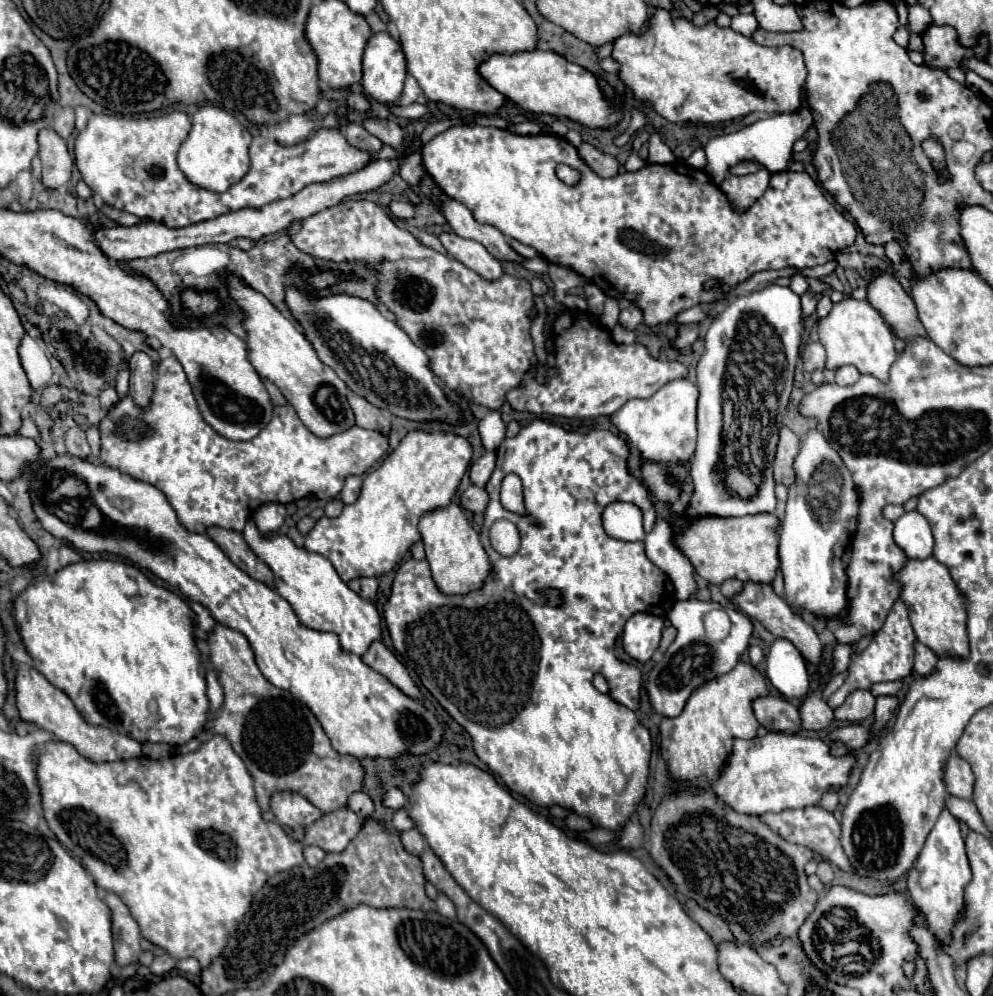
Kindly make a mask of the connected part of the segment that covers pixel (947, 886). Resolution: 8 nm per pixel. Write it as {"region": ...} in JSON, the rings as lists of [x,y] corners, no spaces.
{"region":[[[943,809],[917,857],[917,863],[911,867],[907,875],[907,889],[913,903],[925,915],[931,933],[935,933],[941,941],[949,939],[949,931],[955,925],[959,911],[963,909],[963,887],[969,881],[971,881],[971,867],[965,855],[961,825],[957,817],[949,813],[949,809]]]}

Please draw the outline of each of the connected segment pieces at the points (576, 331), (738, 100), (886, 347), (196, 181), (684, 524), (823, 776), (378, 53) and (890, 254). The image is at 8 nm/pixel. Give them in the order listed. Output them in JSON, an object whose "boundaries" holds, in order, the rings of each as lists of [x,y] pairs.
{"boundaries":[[[[567,309],[559,313],[553,325],[557,373],[549,369],[547,385],[535,381],[535,373],[527,373],[521,387],[507,393],[507,401],[517,411],[547,413],[561,417],[599,417],[613,415],[625,401],[653,397],[665,383],[689,377],[689,371],[679,361],[653,359],[643,345],[617,345],[609,339],[607,329],[597,327],[593,317],[583,311]]],[[[657,9],[651,17],[651,27],[645,35],[623,35],[615,41],[613,59],[621,63],[619,75],[633,91],[635,99],[653,103],[655,111],[671,123],[723,123],[745,117],[753,111],[759,113],[795,113],[801,107],[805,85],[803,53],[791,45],[763,47],[751,37],[735,33],[731,27],[719,29],[715,23],[695,27],[683,17],[673,17],[665,9]]],[[[849,297],[833,305],[833,311],[825,319],[819,319],[819,341],[827,351],[827,369],[855,365],[863,375],[887,381],[889,369],[897,359],[893,331],[887,327],[885,319],[877,313],[877,309],[873,309],[865,299],[859,301]]],[[[205,105],[193,115],[193,127],[179,149],[177,163],[189,183],[213,193],[225,193],[225,189],[241,181],[249,171],[249,143],[251,133],[233,115],[219,107]]],[[[759,513],[745,517],[699,517],[679,519],[675,523],[675,543],[683,555],[693,563],[697,575],[713,585],[721,585],[729,577],[739,581],[769,581],[773,583],[779,571],[777,557],[777,533],[779,519],[775,513]]],[[[767,733],[755,739],[735,739],[729,765],[723,769],[719,781],[713,785],[715,795],[737,813],[781,813],[785,809],[801,809],[817,805],[821,793],[829,787],[845,787],[857,759],[853,753],[835,757],[829,751],[829,743],[821,739]]],[[[387,31],[373,33],[363,53],[363,87],[379,103],[395,103],[403,91],[405,55]]],[[[891,241],[891,243],[885,245],[885,255],[887,255],[887,259],[893,265],[897,265],[897,263],[903,261],[903,249],[901,249],[901,245],[897,241]]]]}

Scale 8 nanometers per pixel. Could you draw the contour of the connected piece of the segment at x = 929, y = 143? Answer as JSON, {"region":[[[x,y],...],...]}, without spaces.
{"region":[[[927,139],[927,141],[923,143],[923,149],[925,149],[927,157],[933,161],[935,169],[941,171],[941,169],[945,167],[945,153],[943,153],[943,147],[941,147],[935,139]]]}

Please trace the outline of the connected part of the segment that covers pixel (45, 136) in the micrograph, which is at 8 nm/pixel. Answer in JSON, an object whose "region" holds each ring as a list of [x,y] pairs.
{"region":[[[41,129],[39,133],[39,159],[45,187],[59,189],[71,181],[73,159],[67,151],[67,143],[53,129]]]}

